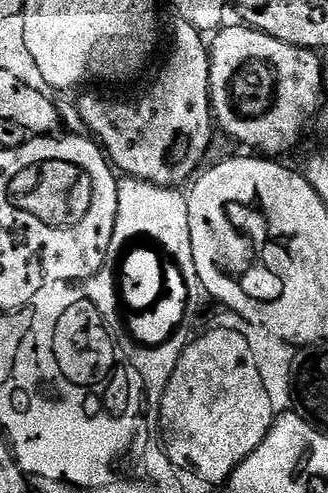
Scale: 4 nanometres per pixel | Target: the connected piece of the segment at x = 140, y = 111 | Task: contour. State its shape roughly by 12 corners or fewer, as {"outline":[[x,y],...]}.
{"outline":[[184,22],[138,100],[75,100],[118,173],[180,189],[215,133],[206,37]]}

